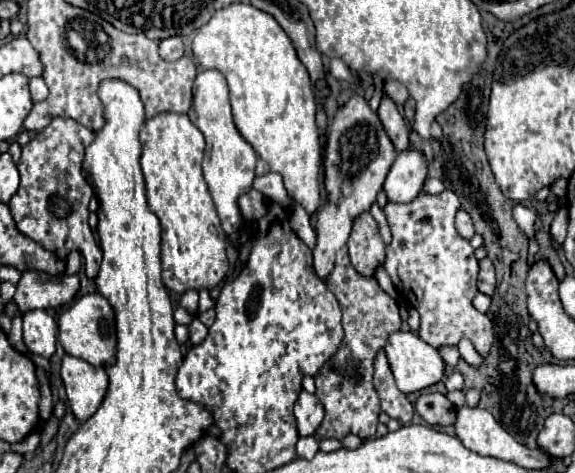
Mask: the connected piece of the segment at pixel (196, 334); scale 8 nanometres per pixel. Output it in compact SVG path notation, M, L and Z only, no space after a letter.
M193 318L193 320L191 320L191 324L189 324L187 328L189 328L189 338L191 338L191 342L193 342L193 344L203 342L203 338L207 336L207 328L201 324L201 320L199 320L199 318Z

